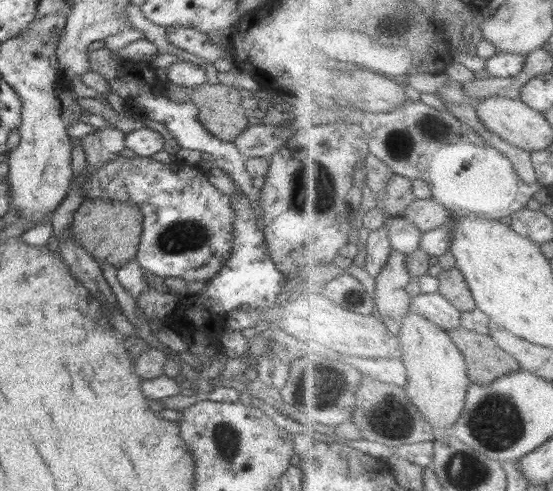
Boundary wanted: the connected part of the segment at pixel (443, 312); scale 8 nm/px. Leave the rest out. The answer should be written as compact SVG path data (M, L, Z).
M440 292L414 296L411 311L425 315L445 330L462 327L463 311L460 311L450 298Z

